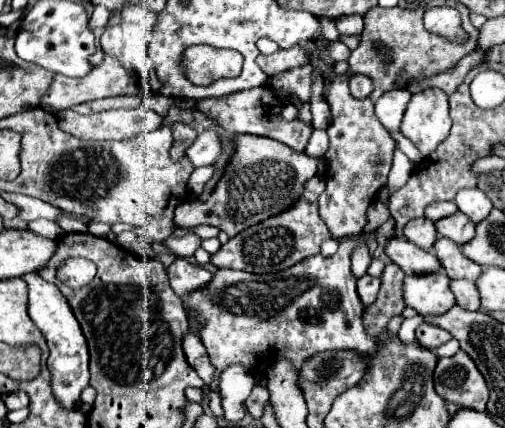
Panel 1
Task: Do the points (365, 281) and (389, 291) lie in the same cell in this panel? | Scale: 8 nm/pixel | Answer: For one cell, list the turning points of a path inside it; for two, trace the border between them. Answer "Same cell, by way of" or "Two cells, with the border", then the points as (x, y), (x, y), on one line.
Two cells, with the border (365, 307), (370, 306), (370, 304), (372, 304), (372, 302), (376, 300), (381, 286), (381, 278)

